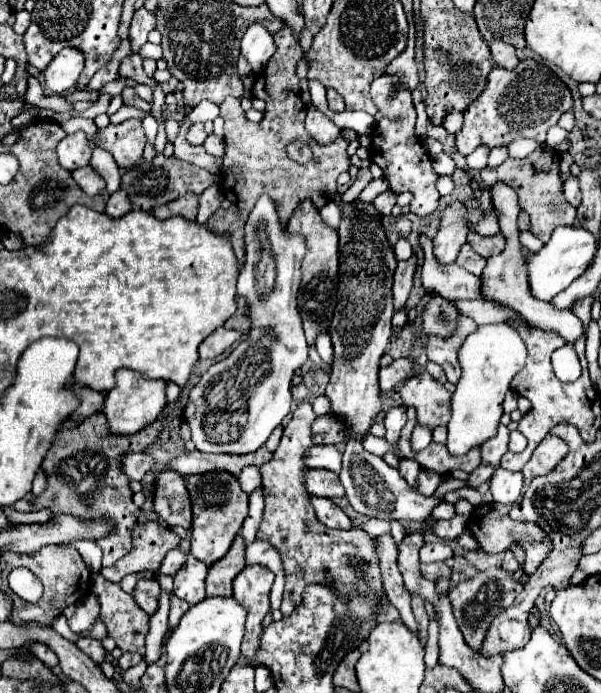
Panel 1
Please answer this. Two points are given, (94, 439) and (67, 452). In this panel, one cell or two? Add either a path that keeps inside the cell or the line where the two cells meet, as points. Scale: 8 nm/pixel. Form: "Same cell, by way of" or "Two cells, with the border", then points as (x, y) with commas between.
Same cell, by way of (80, 442)

